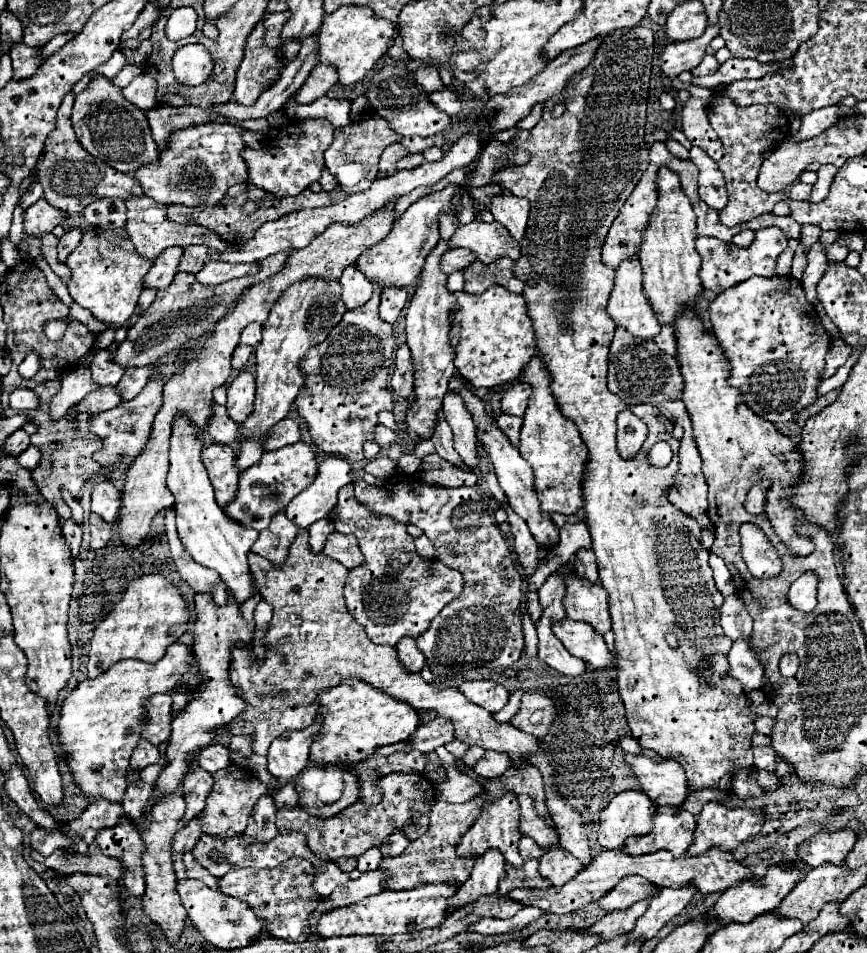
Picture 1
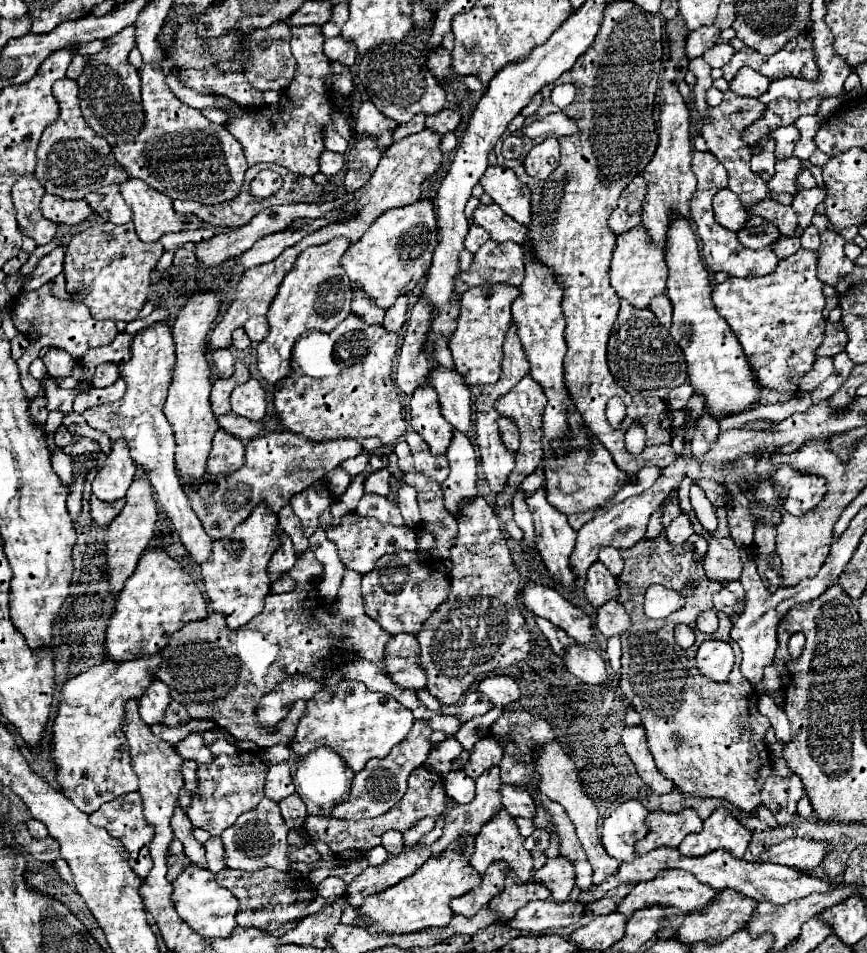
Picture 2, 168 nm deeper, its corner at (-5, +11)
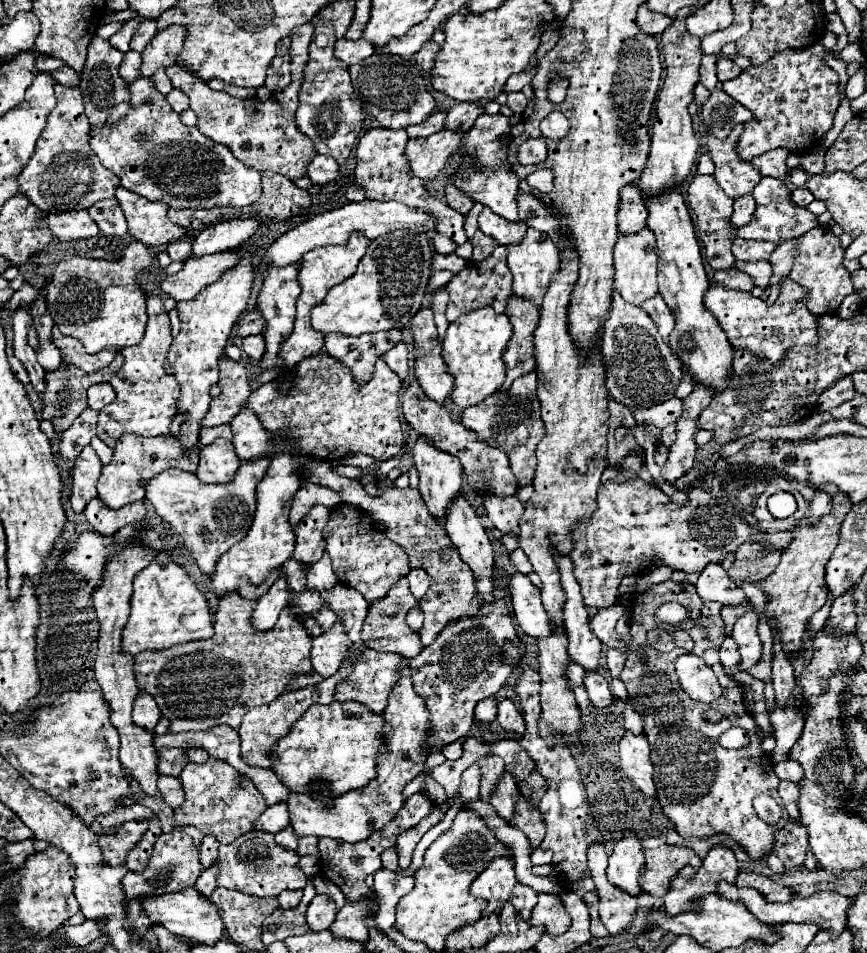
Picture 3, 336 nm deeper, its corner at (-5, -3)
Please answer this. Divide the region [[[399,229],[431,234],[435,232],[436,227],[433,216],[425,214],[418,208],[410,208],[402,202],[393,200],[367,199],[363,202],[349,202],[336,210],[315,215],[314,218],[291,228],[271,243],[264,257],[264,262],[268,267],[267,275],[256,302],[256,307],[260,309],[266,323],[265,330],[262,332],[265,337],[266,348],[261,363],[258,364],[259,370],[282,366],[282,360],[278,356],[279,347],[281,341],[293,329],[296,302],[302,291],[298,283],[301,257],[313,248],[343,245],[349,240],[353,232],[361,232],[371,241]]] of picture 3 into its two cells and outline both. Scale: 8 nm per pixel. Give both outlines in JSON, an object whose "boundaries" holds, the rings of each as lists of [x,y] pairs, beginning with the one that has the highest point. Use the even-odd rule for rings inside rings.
{"boundaries":[[[[371,199],[349,202],[336,210],[315,215],[314,218],[298,224],[275,239],[266,250],[264,262],[267,267],[286,268],[290,264],[300,263],[301,257],[313,248],[345,244],[353,232],[361,232],[371,241],[399,229],[431,234],[435,232],[436,227],[433,216],[425,214],[418,208],[410,208],[402,202]]],[[[300,263],[290,264],[286,268],[268,267],[267,275],[262,285],[263,288],[261,288],[256,302],[256,307],[260,309],[266,323],[265,330],[262,332],[265,337],[266,348],[261,363],[258,364],[259,370],[282,366],[282,360],[278,356],[279,347],[281,341],[293,329],[296,302],[302,291],[298,283],[298,269],[300,269]]]]}

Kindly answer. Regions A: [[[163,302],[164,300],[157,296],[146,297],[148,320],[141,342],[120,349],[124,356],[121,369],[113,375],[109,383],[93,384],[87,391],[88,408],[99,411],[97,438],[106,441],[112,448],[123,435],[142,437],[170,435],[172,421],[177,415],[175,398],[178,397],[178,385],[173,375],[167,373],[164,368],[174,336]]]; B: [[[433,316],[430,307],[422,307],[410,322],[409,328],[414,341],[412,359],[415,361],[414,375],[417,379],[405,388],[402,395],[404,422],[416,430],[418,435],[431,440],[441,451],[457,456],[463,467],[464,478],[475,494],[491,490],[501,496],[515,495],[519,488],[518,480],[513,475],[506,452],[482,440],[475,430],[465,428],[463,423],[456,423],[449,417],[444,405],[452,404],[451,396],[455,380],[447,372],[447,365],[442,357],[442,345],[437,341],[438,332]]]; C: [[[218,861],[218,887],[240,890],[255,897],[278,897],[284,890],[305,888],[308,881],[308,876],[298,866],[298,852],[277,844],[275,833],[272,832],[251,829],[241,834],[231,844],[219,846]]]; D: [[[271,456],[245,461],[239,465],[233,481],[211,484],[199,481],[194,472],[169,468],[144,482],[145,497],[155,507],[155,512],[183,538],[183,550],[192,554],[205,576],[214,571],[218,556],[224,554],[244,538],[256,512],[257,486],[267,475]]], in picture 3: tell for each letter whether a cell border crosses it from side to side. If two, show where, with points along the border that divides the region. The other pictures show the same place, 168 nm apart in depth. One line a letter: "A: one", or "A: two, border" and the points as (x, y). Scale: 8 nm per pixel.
A: two, border (107, 383), (115, 393), (114, 400), (99, 411)
B: two, border (417, 379), (416, 381), (420, 388), (431, 399), (444, 406)
C: one
D: one

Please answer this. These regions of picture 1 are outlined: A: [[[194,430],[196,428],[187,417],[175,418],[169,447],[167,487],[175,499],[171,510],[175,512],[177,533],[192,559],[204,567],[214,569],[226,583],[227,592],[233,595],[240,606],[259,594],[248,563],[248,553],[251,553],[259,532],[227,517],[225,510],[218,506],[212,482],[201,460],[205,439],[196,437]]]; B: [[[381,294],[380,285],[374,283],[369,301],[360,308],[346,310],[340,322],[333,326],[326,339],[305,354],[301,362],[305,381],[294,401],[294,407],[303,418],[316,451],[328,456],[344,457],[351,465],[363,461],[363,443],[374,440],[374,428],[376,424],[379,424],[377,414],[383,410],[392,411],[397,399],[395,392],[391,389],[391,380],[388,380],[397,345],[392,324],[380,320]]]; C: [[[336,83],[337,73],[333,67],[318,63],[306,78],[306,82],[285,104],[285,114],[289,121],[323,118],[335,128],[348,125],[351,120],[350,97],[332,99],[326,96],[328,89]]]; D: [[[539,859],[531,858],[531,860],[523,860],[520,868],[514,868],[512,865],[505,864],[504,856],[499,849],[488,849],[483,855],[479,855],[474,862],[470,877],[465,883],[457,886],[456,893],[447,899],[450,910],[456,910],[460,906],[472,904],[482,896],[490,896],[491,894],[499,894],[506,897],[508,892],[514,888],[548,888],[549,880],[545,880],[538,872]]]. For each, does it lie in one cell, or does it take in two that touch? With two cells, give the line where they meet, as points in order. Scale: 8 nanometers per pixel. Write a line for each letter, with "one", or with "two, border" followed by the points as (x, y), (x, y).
A: one
B: one
C: two, border (325, 96), (322, 95), (308, 103), (288, 101)
D: two, border (505, 864), (505, 875), (498, 882), (497, 893)

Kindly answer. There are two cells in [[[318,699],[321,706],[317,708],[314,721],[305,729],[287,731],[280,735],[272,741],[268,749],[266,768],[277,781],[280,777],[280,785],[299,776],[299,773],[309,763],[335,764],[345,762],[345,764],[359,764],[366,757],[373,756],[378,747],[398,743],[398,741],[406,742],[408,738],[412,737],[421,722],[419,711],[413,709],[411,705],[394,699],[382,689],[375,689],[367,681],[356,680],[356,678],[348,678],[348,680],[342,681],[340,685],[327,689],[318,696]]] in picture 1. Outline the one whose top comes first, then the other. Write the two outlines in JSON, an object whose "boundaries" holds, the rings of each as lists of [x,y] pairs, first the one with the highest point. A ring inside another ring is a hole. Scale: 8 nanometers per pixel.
{"boundaries":[[[[348,678],[327,689],[318,699],[321,706],[327,708],[327,716],[309,749],[309,762],[313,764],[359,764],[366,757],[373,756],[378,747],[406,742],[421,722],[419,711],[411,705],[356,678]]],[[[317,708],[314,721],[302,730],[287,731],[272,741],[266,756],[266,768],[280,785],[299,776],[309,764],[309,749],[322,722],[327,716],[327,708]]]]}

